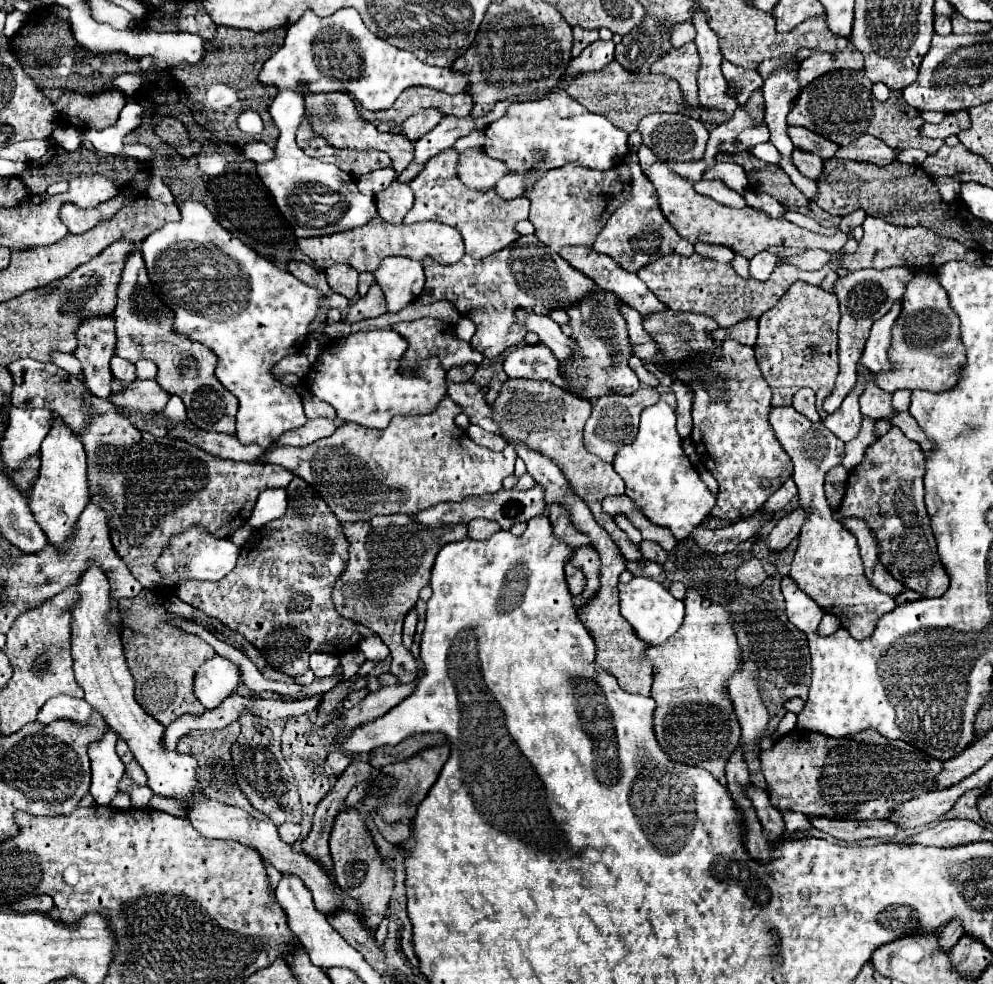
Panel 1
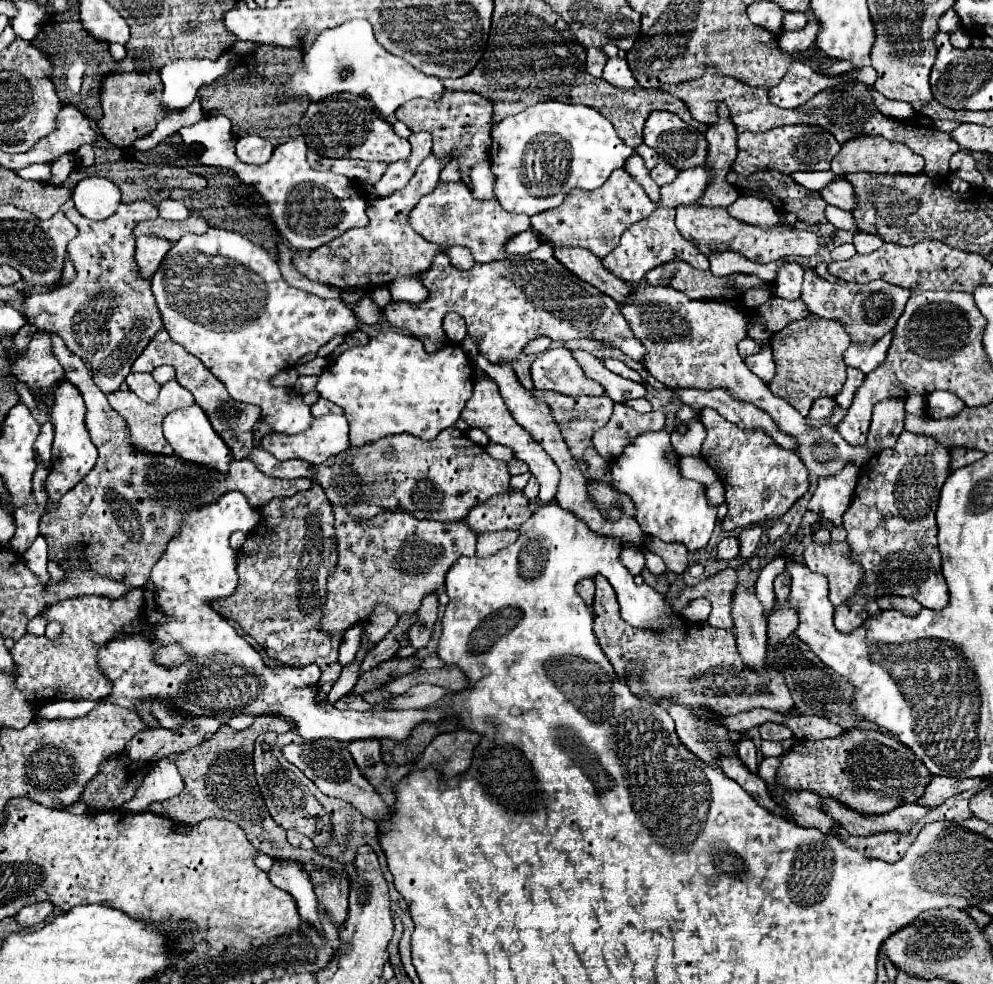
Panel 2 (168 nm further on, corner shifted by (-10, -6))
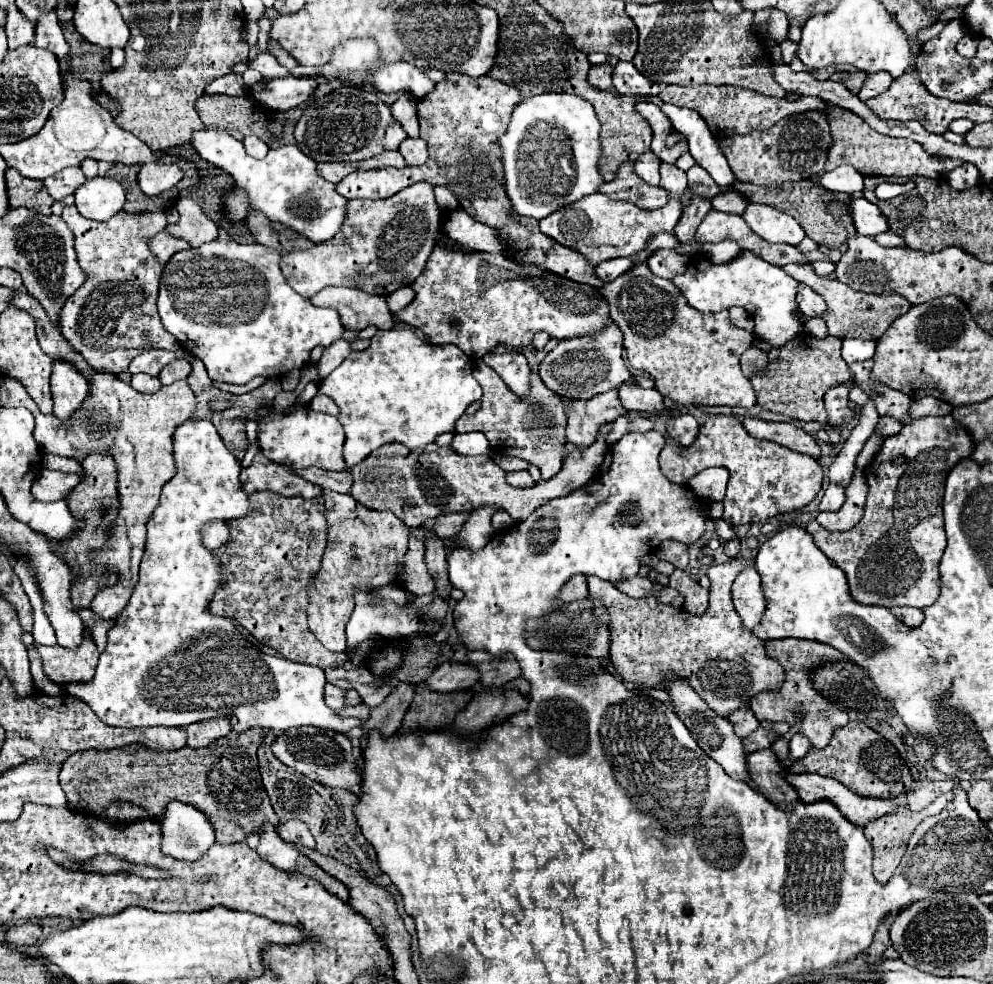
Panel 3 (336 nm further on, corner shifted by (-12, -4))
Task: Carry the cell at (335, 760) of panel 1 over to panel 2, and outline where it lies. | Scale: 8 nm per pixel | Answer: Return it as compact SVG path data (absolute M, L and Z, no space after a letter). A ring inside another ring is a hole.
M359 739L355 743L349 743L349 751L355 759L355 763L359 765L359 769L367 769L369 765L381 761L381 743L379 739L371 739L371 741L365 741L365 739Z

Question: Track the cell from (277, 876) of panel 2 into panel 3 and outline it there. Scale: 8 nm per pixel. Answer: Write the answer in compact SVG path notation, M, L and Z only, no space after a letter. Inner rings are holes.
M265 825L265 831L261 831L259 837L261 837L261 843L257 847L257 853L267 863L271 863L273 867L283 869L287 873L295 873L297 871L299 851L291 843L285 843L271 825Z

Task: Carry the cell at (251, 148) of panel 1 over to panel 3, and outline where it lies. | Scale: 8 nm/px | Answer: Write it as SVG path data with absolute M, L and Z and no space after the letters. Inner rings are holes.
M245 137L245 139L243 139L243 145L245 145L247 153L249 153L251 157L257 157L257 159L265 157L265 155L267 155L267 151L269 151L267 143L265 143L265 141L261 141L259 137Z

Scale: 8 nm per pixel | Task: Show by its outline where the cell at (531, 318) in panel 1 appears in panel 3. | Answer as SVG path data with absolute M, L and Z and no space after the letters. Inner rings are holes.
M621 383L617 387L621 405L627 411L641 411L647 415L656 415L664 411L666 408L663 404L661 393L657 393L657 389L643 389L635 383Z

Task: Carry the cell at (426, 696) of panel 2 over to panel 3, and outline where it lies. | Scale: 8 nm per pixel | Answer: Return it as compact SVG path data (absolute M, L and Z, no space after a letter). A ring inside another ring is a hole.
M443 663L429 679L425 679L425 685L435 693L453 693L473 687L477 679L477 671L465 663Z

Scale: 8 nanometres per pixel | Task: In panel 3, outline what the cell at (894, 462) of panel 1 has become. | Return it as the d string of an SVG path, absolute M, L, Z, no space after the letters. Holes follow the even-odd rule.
M951 415L943 417L919 417L905 425L897 435L887 437L885 445L865 469L865 479L869 485L865 515L851 531L829 532L817 521L807 525L807 531L815 539L815 545L841 567L847 575L849 595L861 605L909 605L909 607L929 607L941 595L941 575L939 561L945 551L945 531L943 531L943 489L949 471L957 461L969 457L973 441L969 433L959 427Z

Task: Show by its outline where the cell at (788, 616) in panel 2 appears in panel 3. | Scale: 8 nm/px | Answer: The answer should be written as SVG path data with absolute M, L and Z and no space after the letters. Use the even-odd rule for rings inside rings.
M735 559L707 569L711 589L709 609L703 617L663 605L655 595L633 599L609 581L587 577L589 595L599 599L609 613L609 659L619 677L633 687L665 687L675 677L689 681L693 691L719 717L729 717L763 691L781 689L785 683L783 665L767 655L763 639L741 629L741 619L731 603L731 583L745 565L751 565L751 559Z

